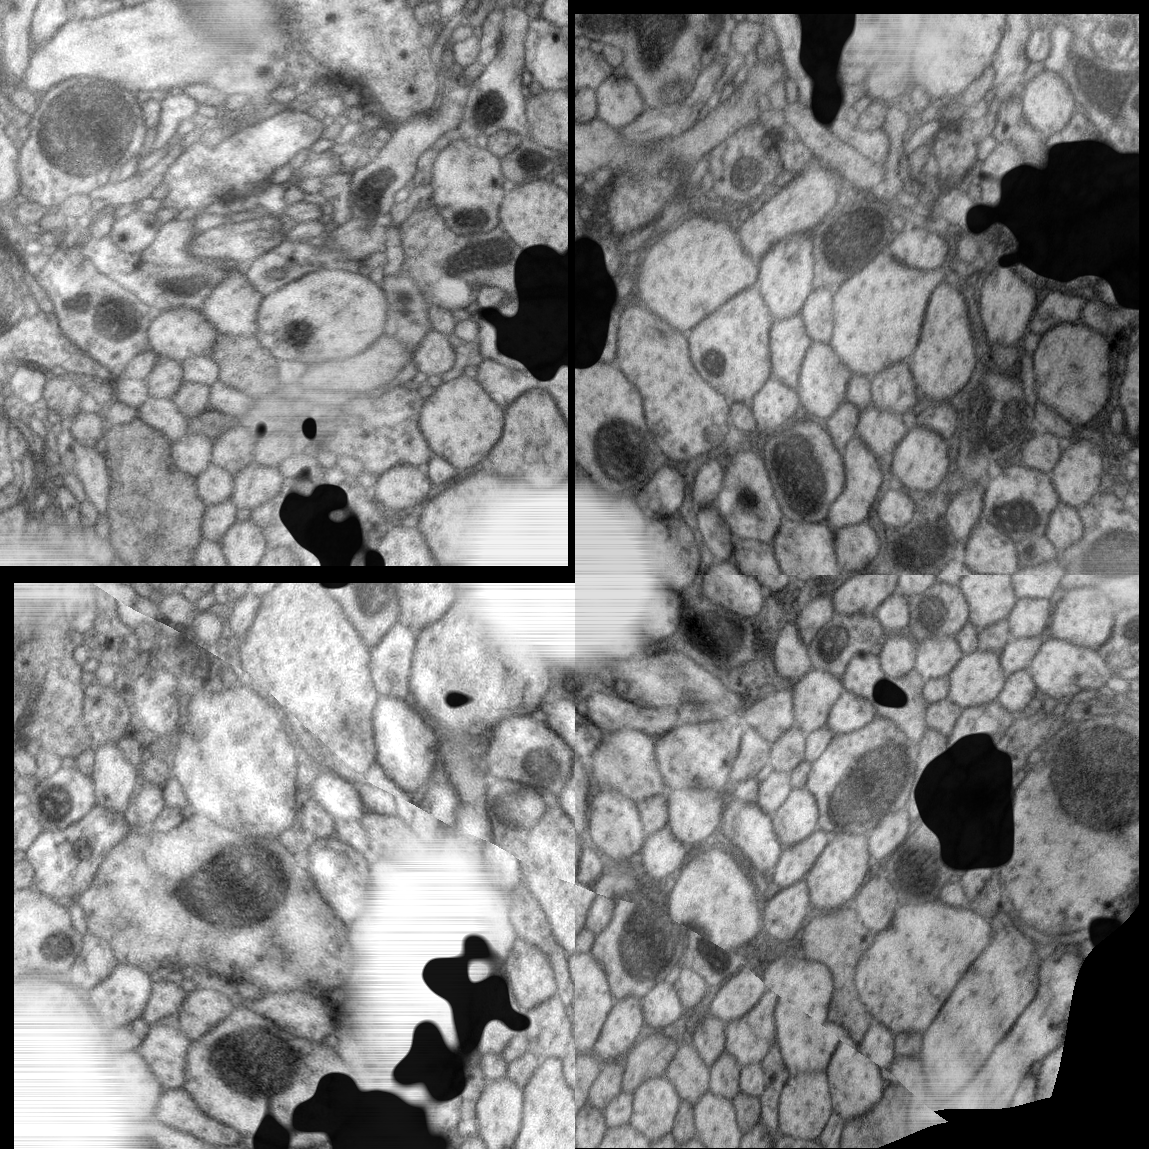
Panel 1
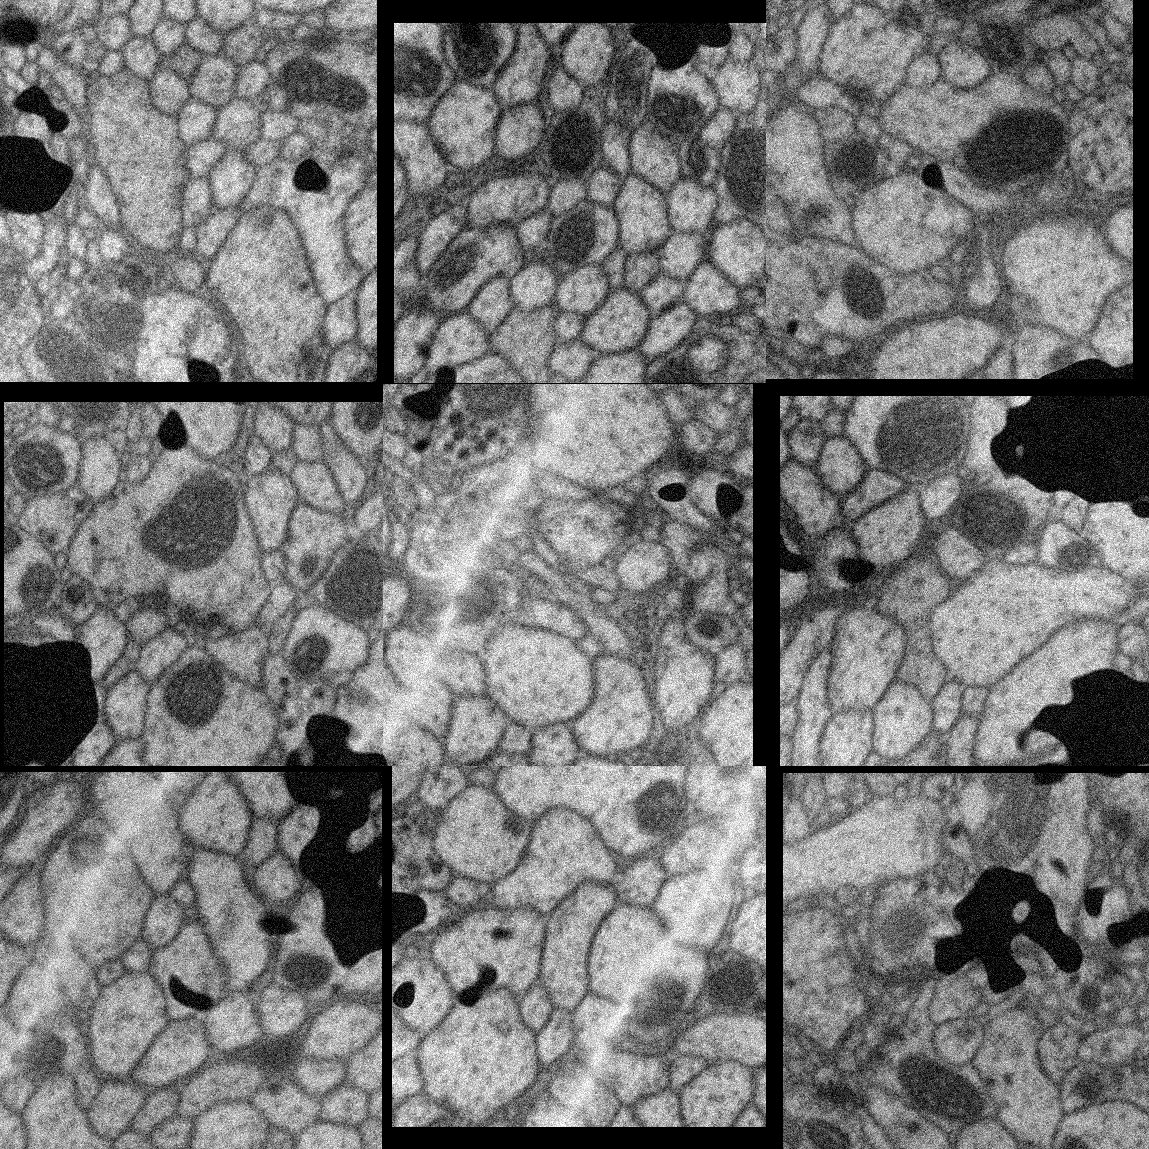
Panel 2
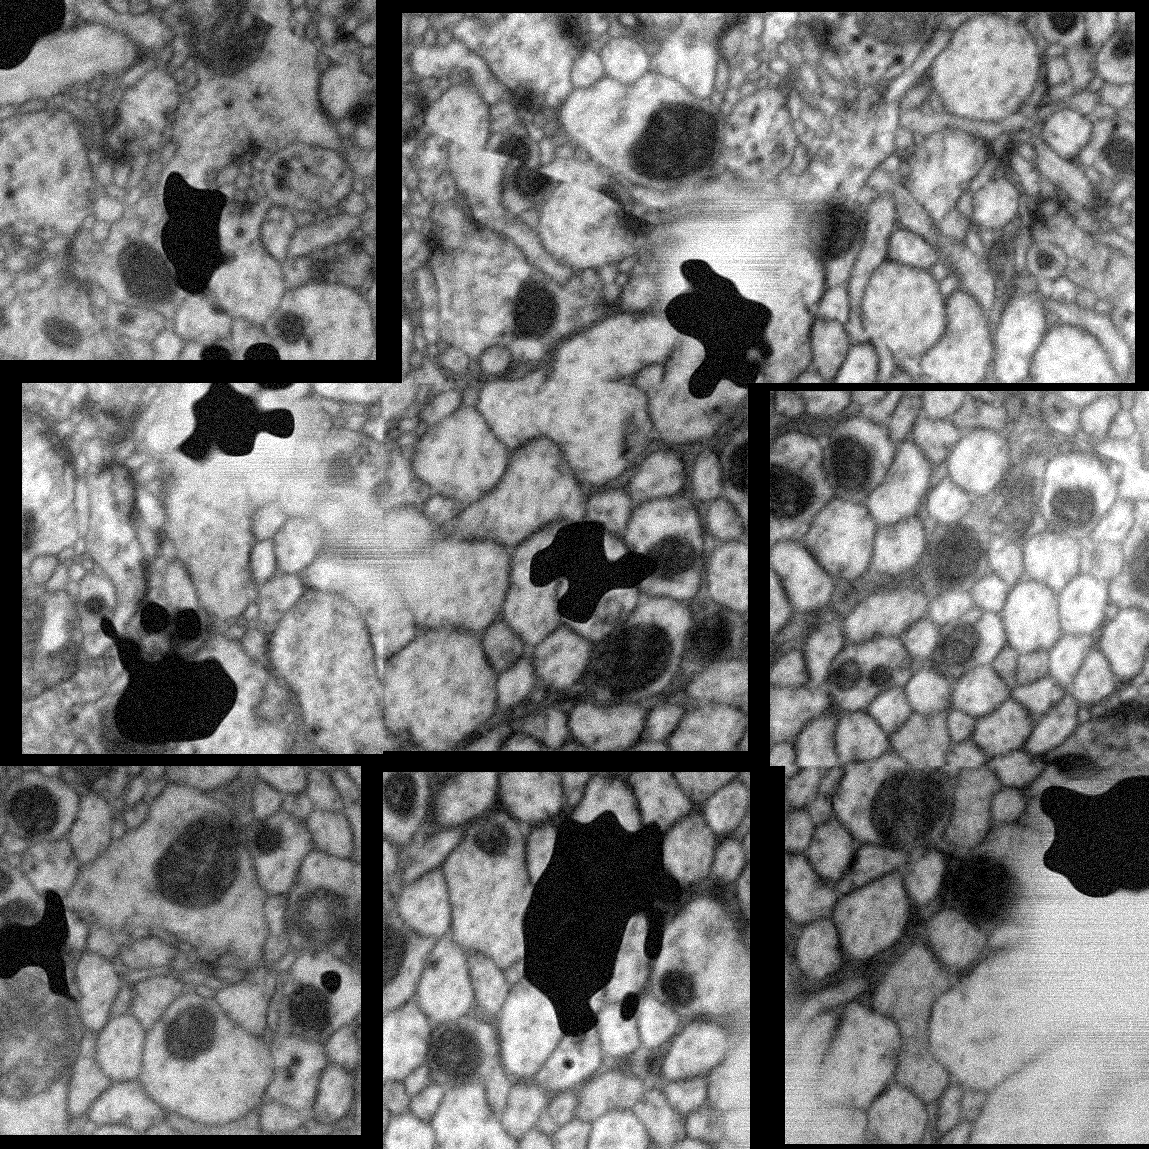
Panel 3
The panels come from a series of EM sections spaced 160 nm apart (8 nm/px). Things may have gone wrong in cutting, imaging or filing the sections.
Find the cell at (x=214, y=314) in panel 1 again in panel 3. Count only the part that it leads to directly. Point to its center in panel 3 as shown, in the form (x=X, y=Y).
(x=248, y=283)

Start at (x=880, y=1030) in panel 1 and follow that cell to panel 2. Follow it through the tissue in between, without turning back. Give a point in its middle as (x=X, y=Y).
(x=946, y=706)

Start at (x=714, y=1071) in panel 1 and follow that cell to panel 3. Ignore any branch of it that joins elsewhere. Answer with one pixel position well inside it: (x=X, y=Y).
(x=704, y=1124)

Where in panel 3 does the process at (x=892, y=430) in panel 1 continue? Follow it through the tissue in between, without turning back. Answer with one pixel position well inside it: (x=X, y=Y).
(x=934, y=437)

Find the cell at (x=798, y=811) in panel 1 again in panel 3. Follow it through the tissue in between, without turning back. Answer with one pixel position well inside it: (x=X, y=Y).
(x=830, y=853)

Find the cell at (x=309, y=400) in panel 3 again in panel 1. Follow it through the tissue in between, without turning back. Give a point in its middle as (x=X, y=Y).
(x=270, y=415)

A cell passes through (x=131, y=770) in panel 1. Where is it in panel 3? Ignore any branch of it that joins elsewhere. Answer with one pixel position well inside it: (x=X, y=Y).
(x=90, y=834)

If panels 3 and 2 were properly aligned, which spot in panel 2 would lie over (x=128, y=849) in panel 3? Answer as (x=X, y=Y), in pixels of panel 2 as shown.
(x=135, y=507)

